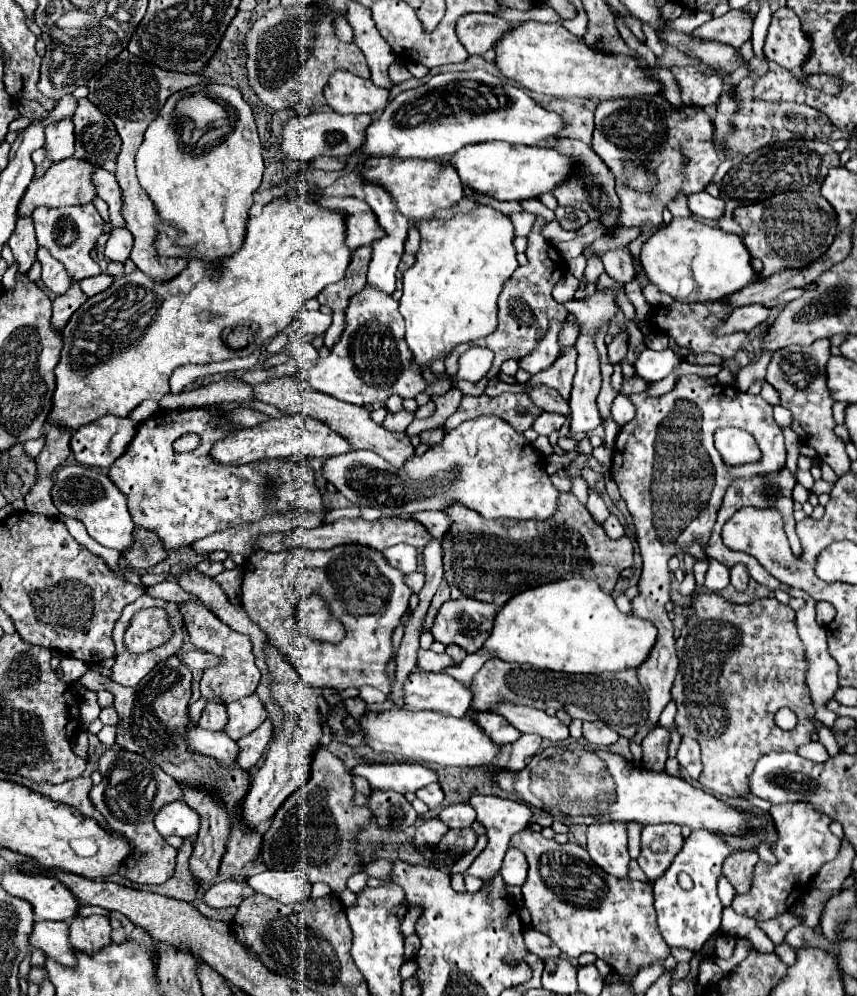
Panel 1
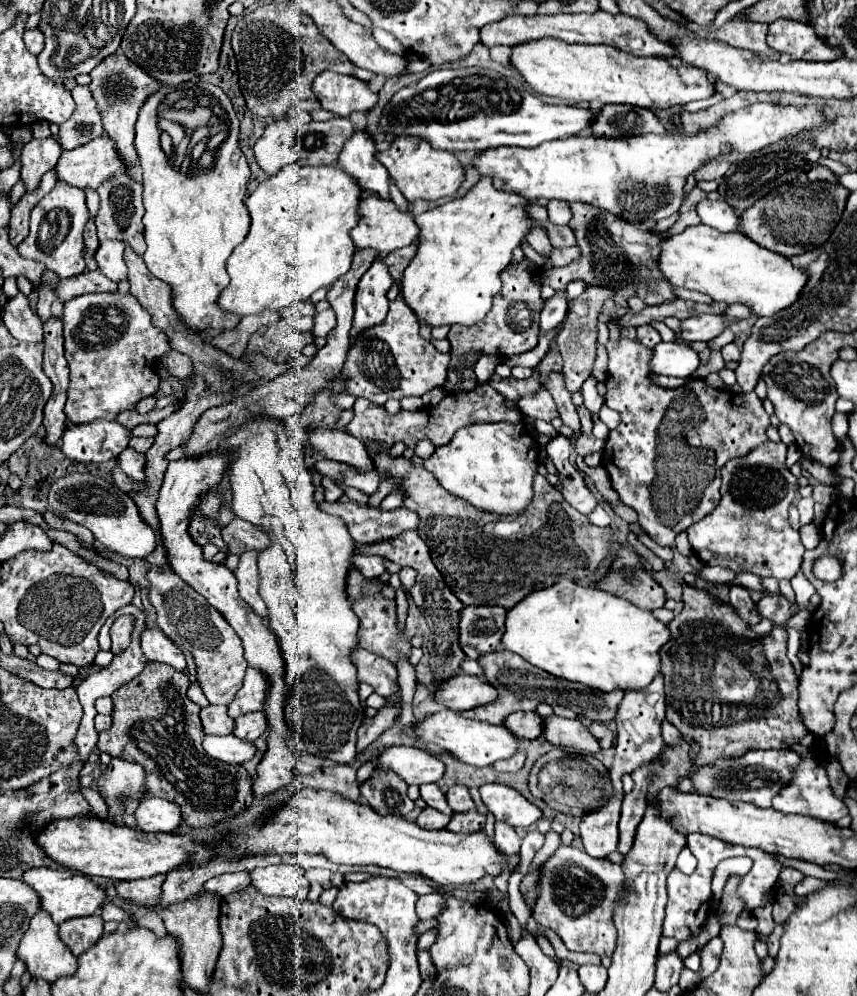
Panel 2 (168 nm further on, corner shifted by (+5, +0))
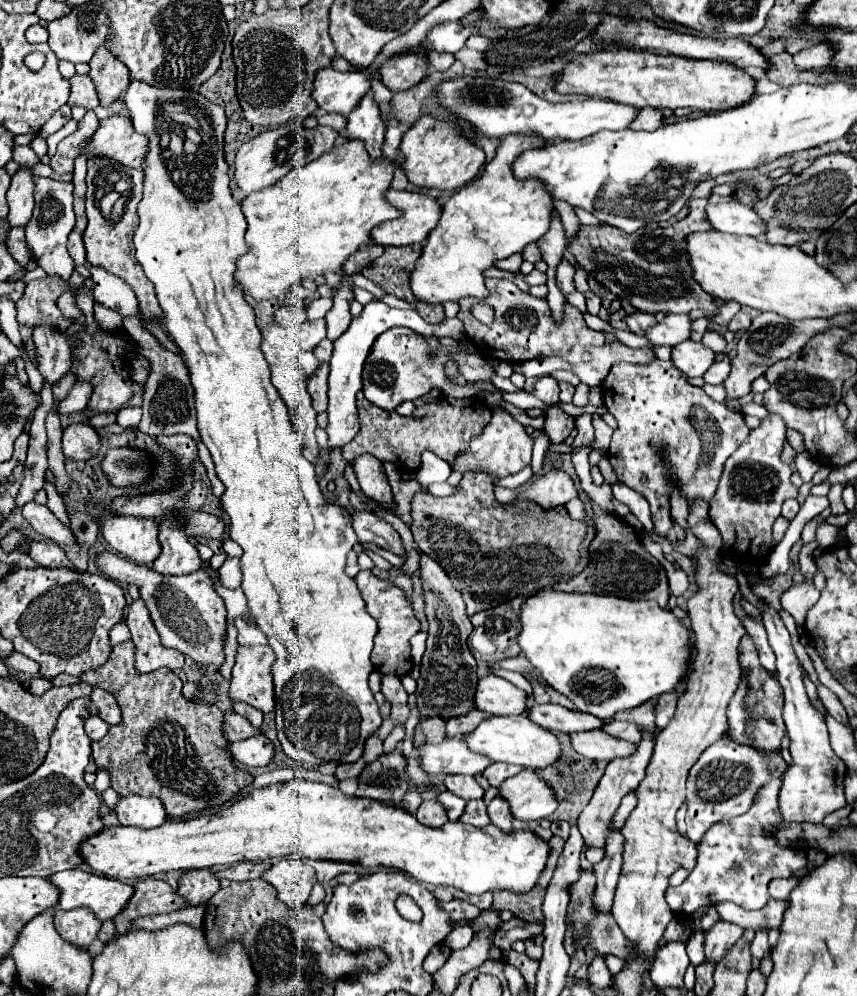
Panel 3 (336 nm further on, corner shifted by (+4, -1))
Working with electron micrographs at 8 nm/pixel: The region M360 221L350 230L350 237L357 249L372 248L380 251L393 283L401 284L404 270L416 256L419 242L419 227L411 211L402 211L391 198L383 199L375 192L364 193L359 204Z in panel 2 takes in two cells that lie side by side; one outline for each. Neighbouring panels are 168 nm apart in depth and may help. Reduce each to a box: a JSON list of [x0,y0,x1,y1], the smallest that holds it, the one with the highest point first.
[[350,192,419,257],[382,243,418,284]]

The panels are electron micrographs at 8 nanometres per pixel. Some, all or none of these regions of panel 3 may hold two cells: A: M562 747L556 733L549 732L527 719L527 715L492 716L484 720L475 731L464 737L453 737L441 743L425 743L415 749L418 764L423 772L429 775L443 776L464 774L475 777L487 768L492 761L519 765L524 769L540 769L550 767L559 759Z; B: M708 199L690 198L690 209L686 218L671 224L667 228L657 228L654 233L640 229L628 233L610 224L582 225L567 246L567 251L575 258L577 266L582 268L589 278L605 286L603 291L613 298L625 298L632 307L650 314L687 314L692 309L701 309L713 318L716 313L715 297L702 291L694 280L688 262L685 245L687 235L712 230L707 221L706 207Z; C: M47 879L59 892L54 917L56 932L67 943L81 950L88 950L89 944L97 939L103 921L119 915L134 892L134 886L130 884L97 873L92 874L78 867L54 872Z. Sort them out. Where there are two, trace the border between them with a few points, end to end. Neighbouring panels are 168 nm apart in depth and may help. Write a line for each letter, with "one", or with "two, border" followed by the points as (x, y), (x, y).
A: two, border (464, 737), (465, 744), (474, 753), (479, 753), (492, 760)
B: one
C: two, border (56, 906), (63, 910), (86, 907), (101, 923)

